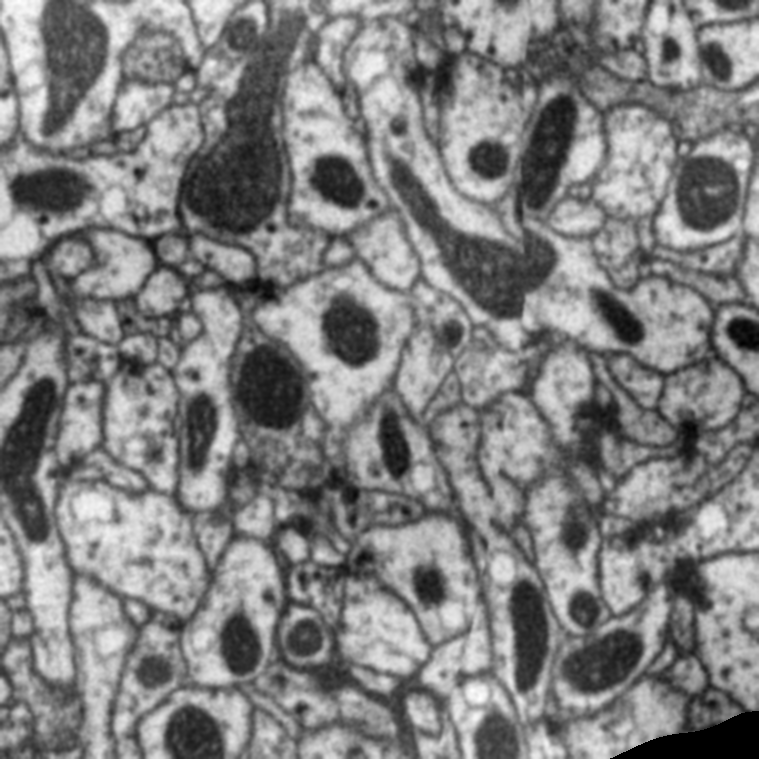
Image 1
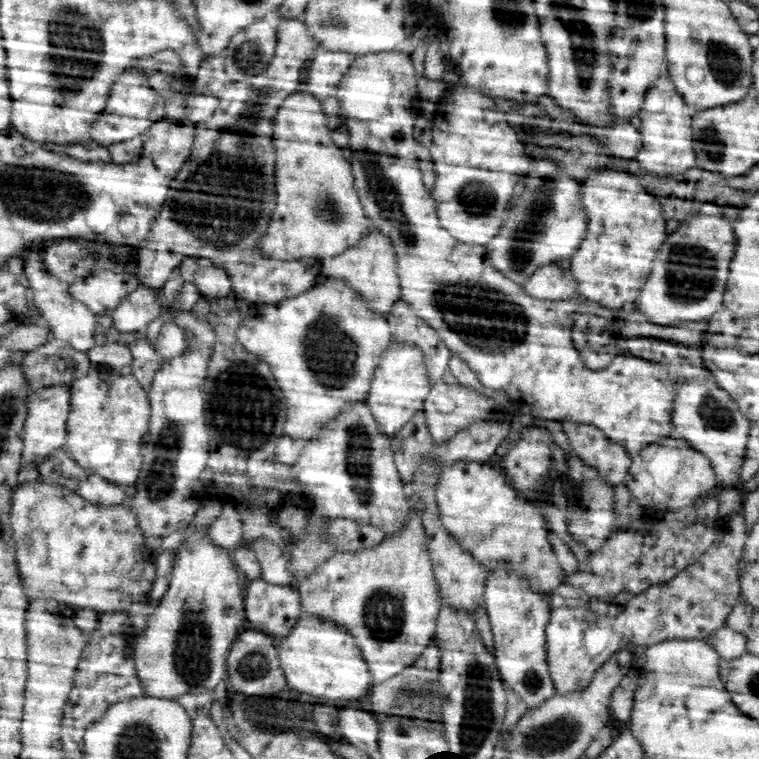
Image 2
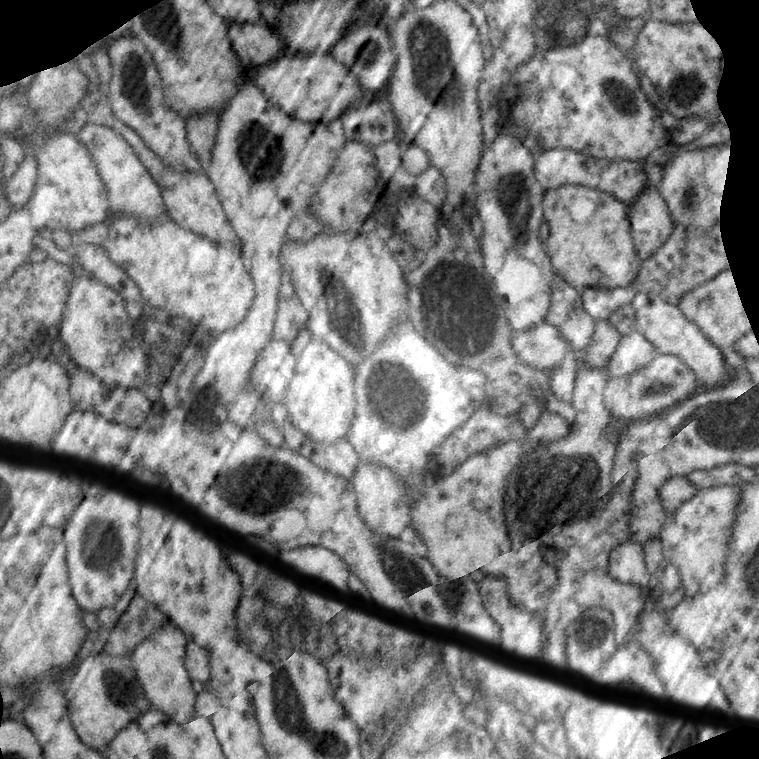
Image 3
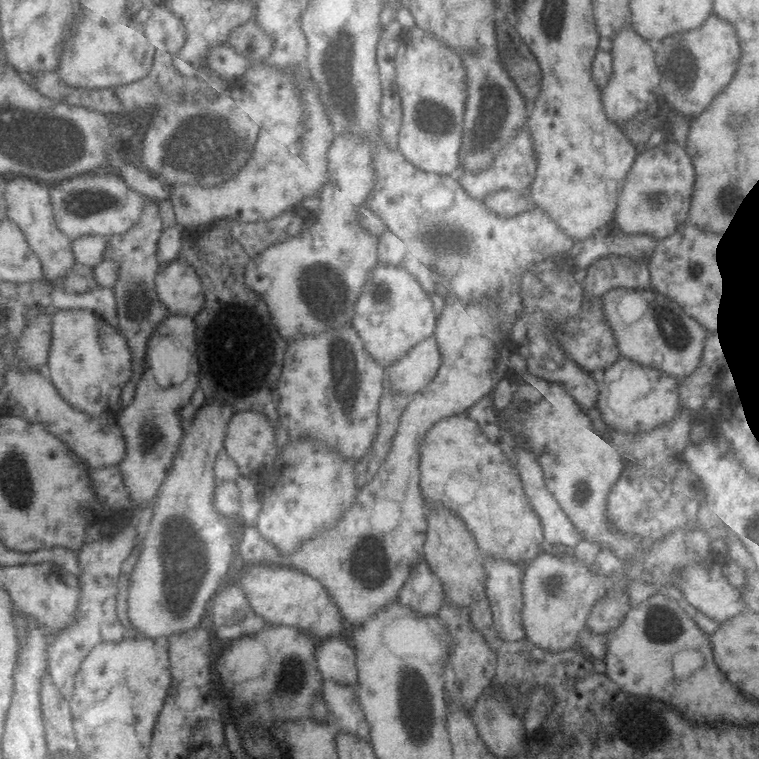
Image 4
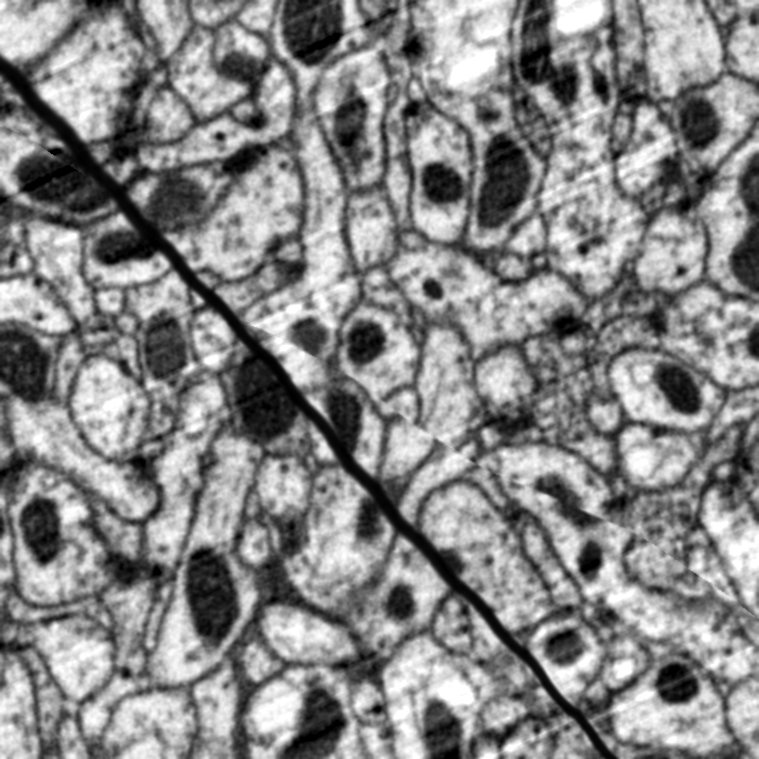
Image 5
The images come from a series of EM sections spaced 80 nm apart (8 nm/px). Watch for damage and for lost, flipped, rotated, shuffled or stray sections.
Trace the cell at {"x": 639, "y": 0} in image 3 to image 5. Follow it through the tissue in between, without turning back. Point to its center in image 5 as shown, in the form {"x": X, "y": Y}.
{"x": 79, "y": 652}

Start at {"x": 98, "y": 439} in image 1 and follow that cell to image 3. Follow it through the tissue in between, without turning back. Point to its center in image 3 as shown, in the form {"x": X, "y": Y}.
{"x": 651, "y": 226}

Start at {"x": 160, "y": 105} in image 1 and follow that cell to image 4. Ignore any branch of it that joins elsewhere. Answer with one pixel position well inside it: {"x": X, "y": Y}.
{"x": 113, "y": 44}

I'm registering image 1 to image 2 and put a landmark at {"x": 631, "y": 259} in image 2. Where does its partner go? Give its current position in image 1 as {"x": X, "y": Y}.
{"x": 646, "y": 180}

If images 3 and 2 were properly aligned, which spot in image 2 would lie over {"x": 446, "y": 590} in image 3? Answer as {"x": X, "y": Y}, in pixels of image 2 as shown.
{"x": 372, "y": 146}

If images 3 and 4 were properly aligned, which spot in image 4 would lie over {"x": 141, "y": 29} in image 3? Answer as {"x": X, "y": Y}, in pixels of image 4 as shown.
{"x": 441, "y": 720}

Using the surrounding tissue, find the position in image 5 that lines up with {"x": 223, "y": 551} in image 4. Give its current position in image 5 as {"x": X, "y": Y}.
{"x": 255, "y": 598}

